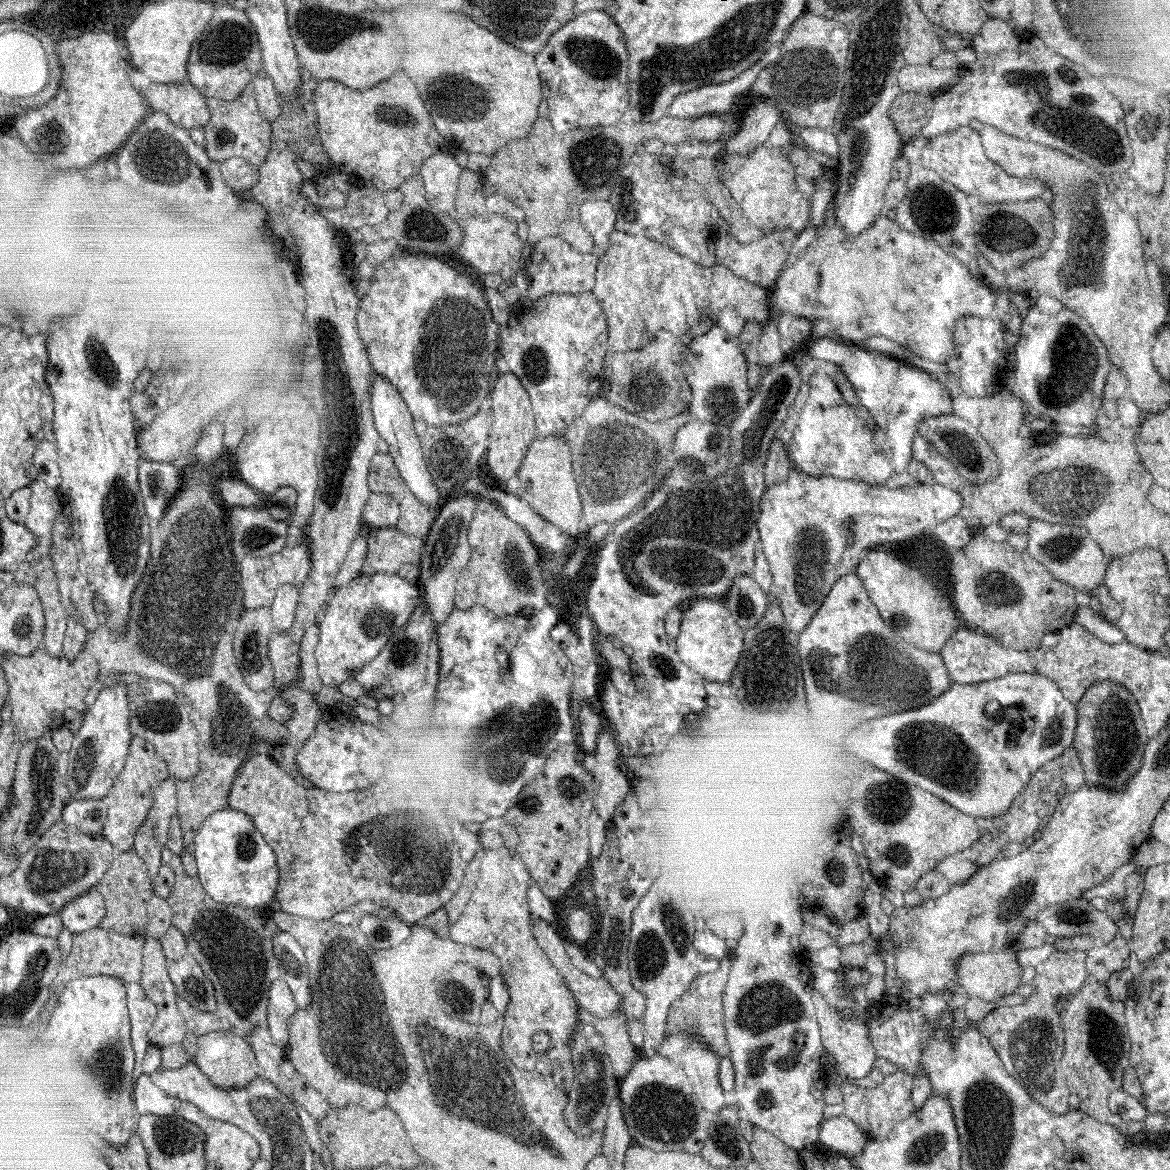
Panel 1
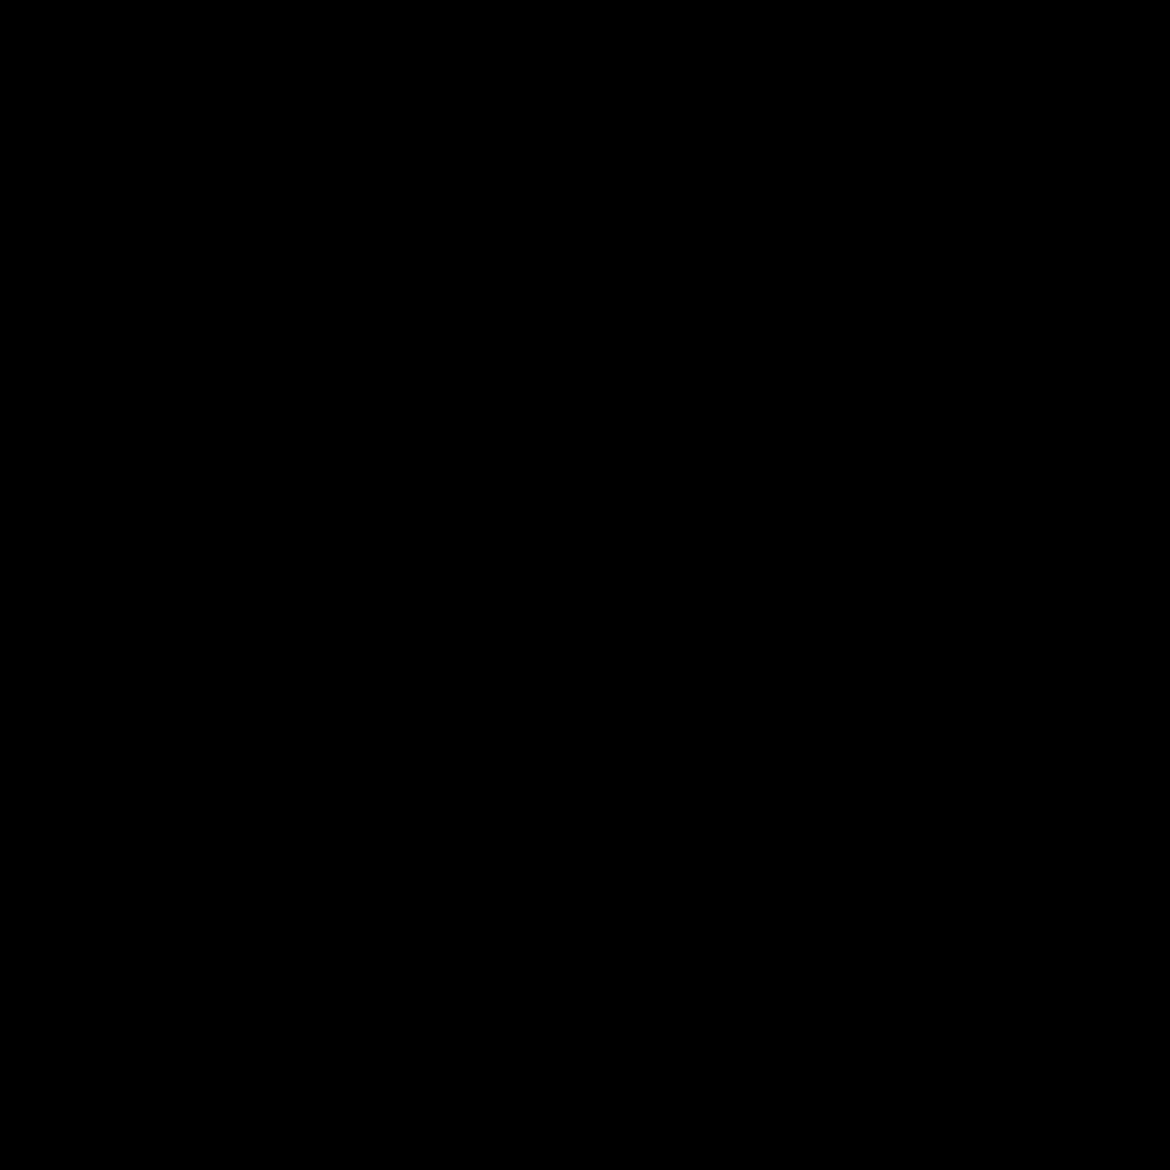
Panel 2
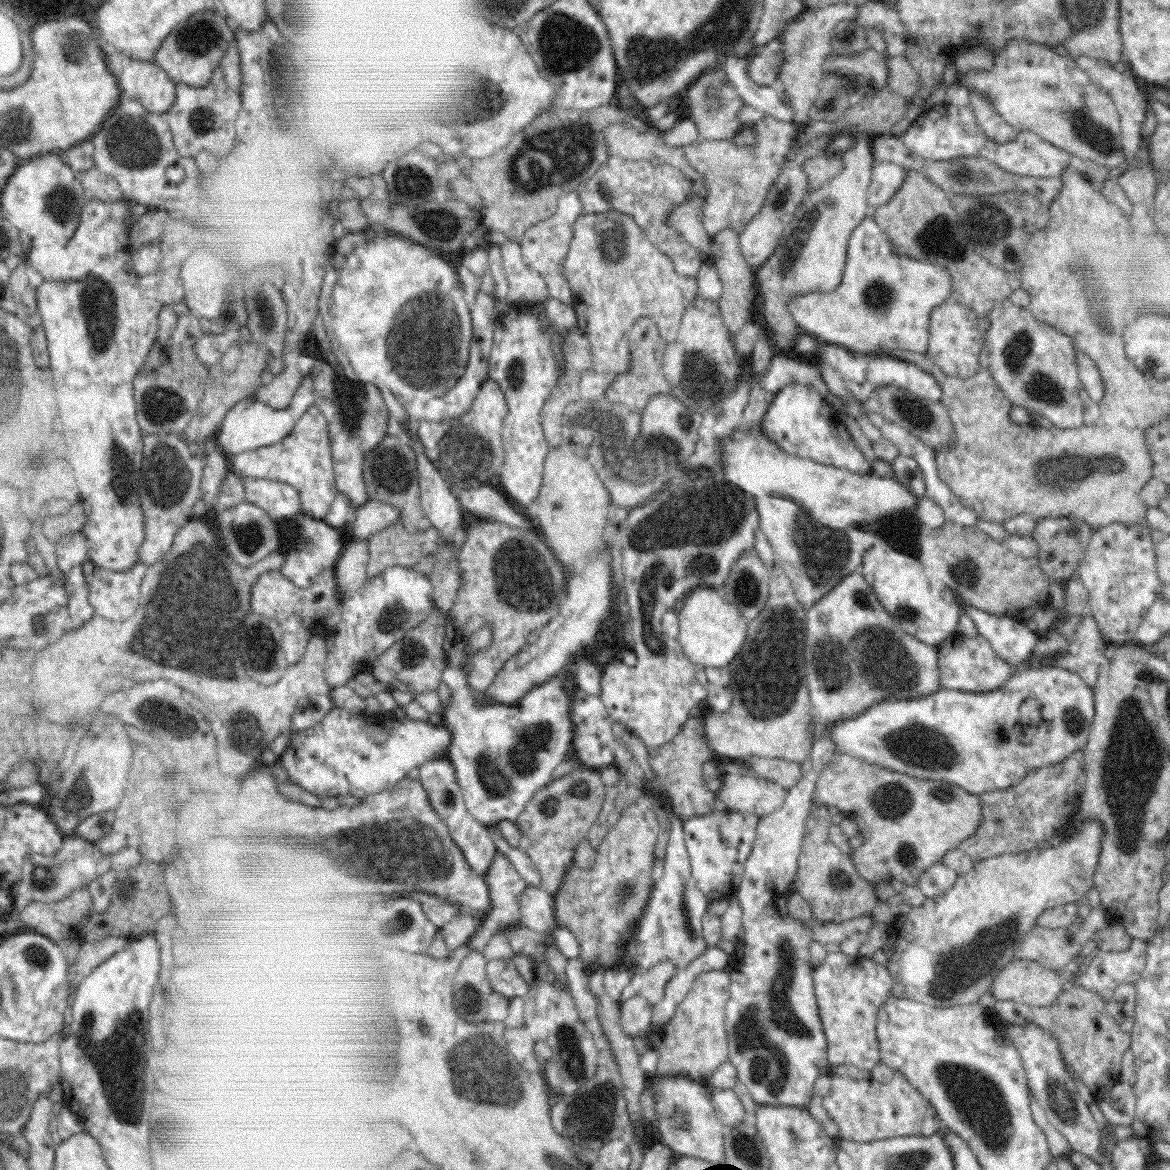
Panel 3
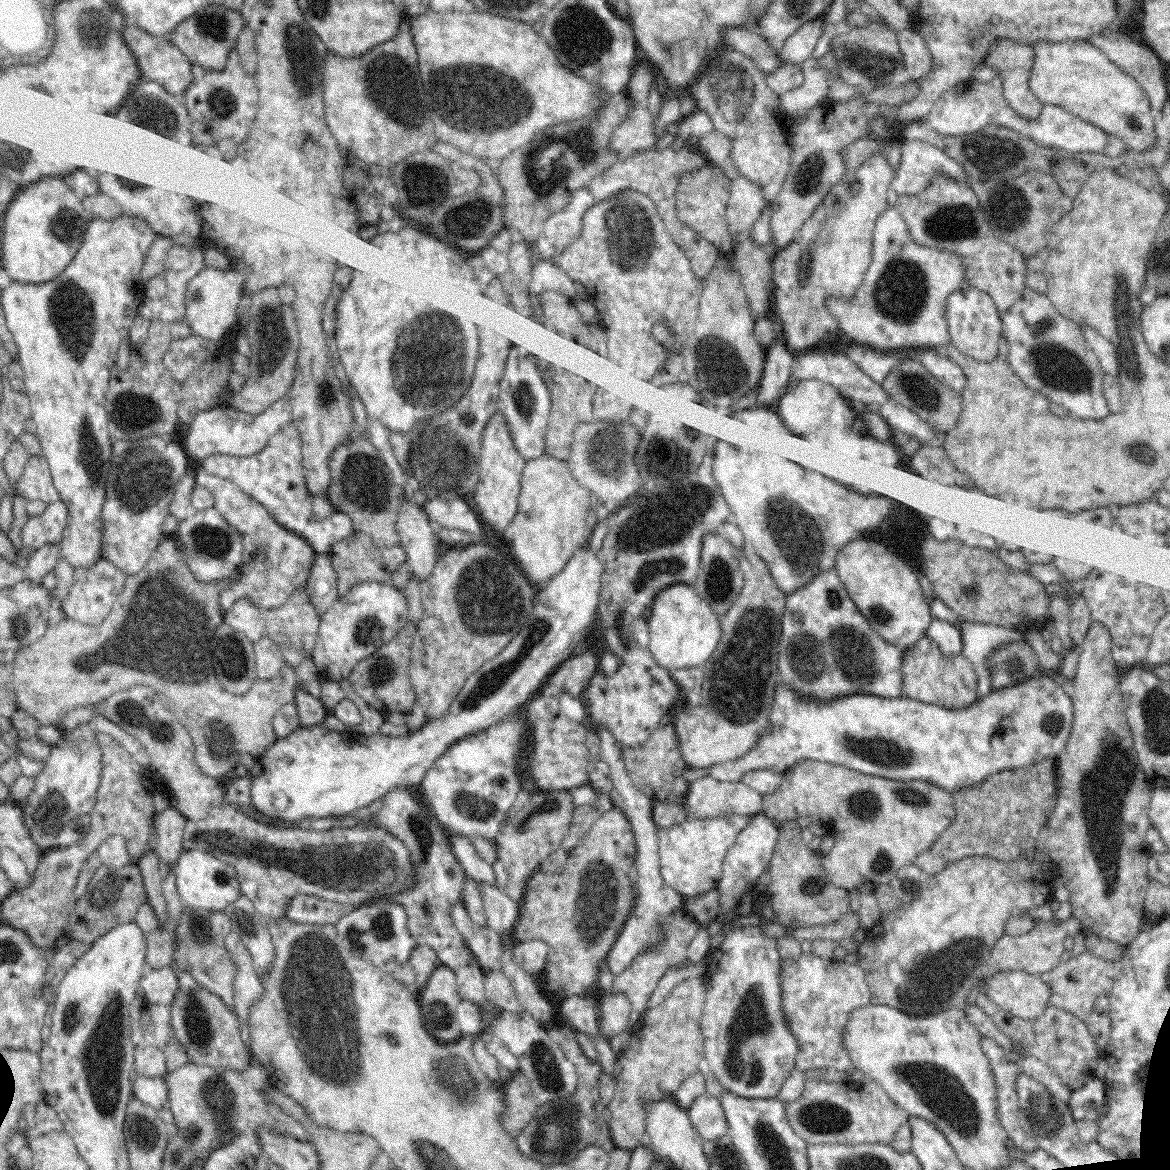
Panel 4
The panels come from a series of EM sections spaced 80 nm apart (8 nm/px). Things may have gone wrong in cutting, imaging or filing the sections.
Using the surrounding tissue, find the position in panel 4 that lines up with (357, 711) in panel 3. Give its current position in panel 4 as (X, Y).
(331, 730)

